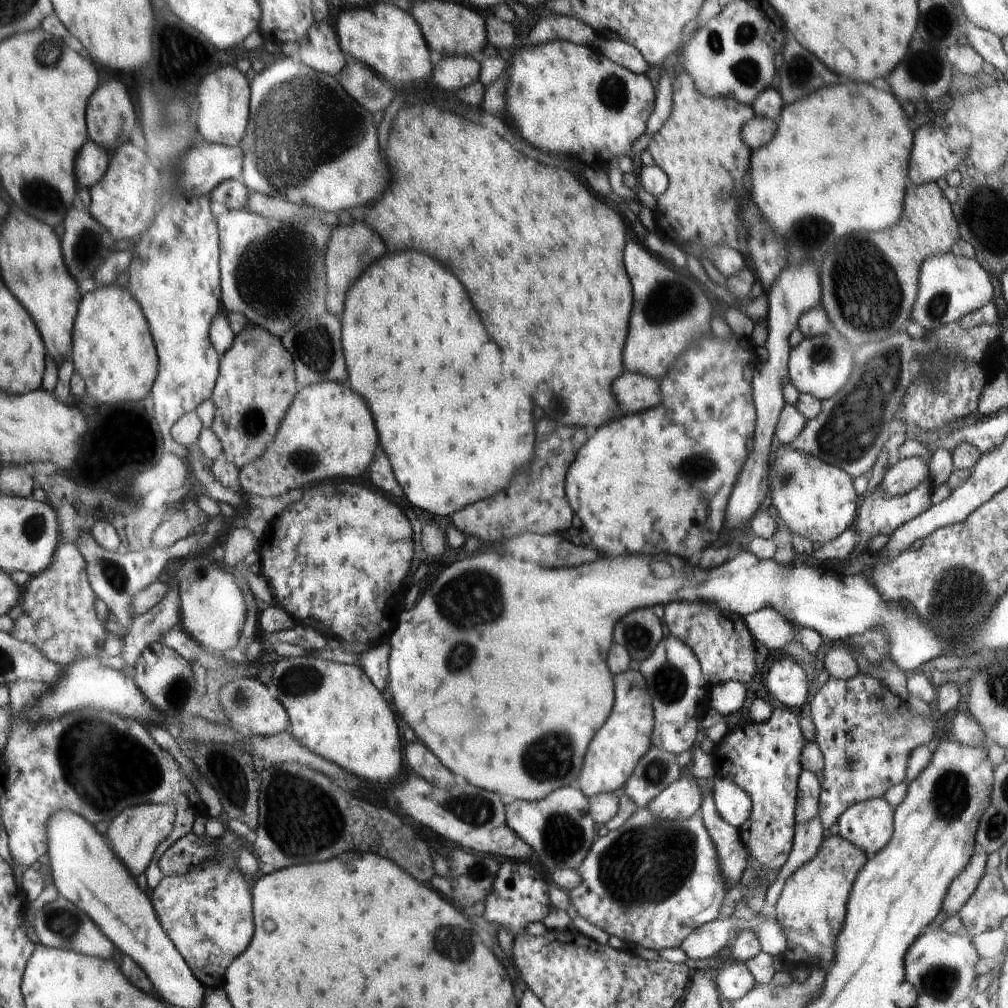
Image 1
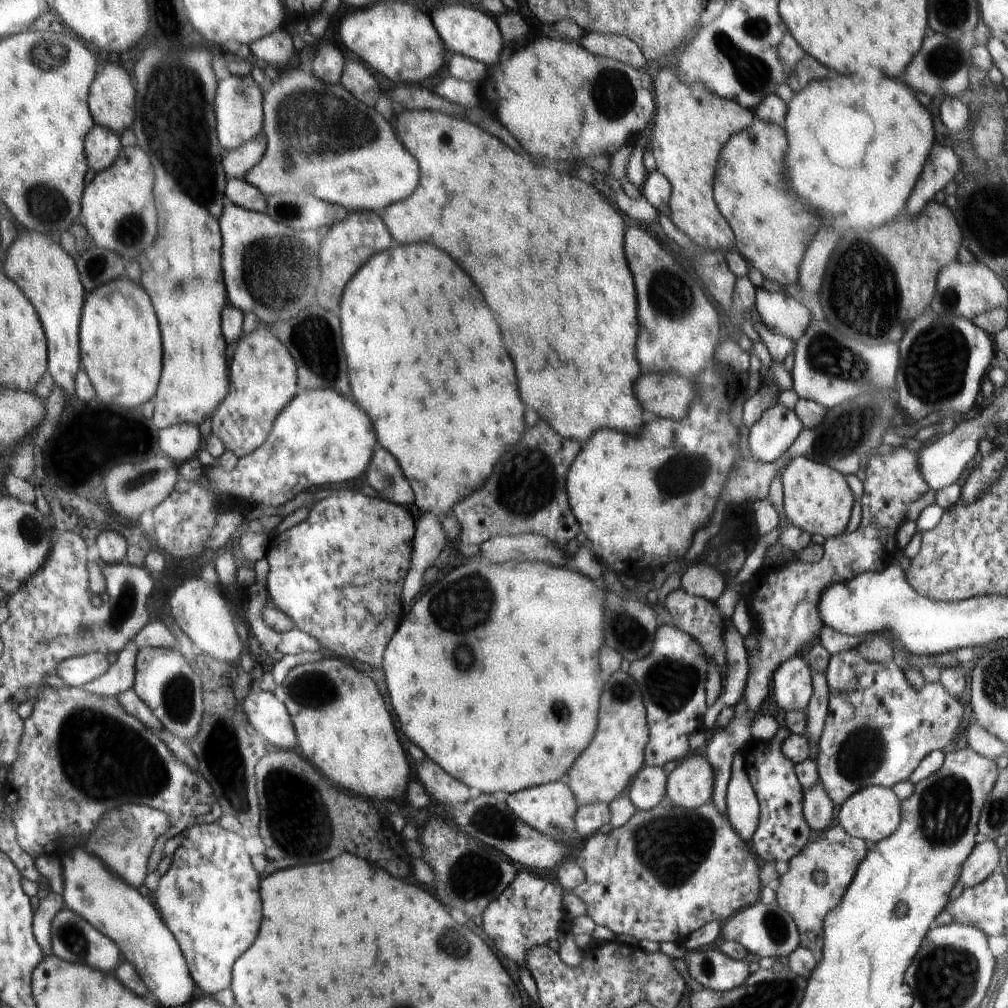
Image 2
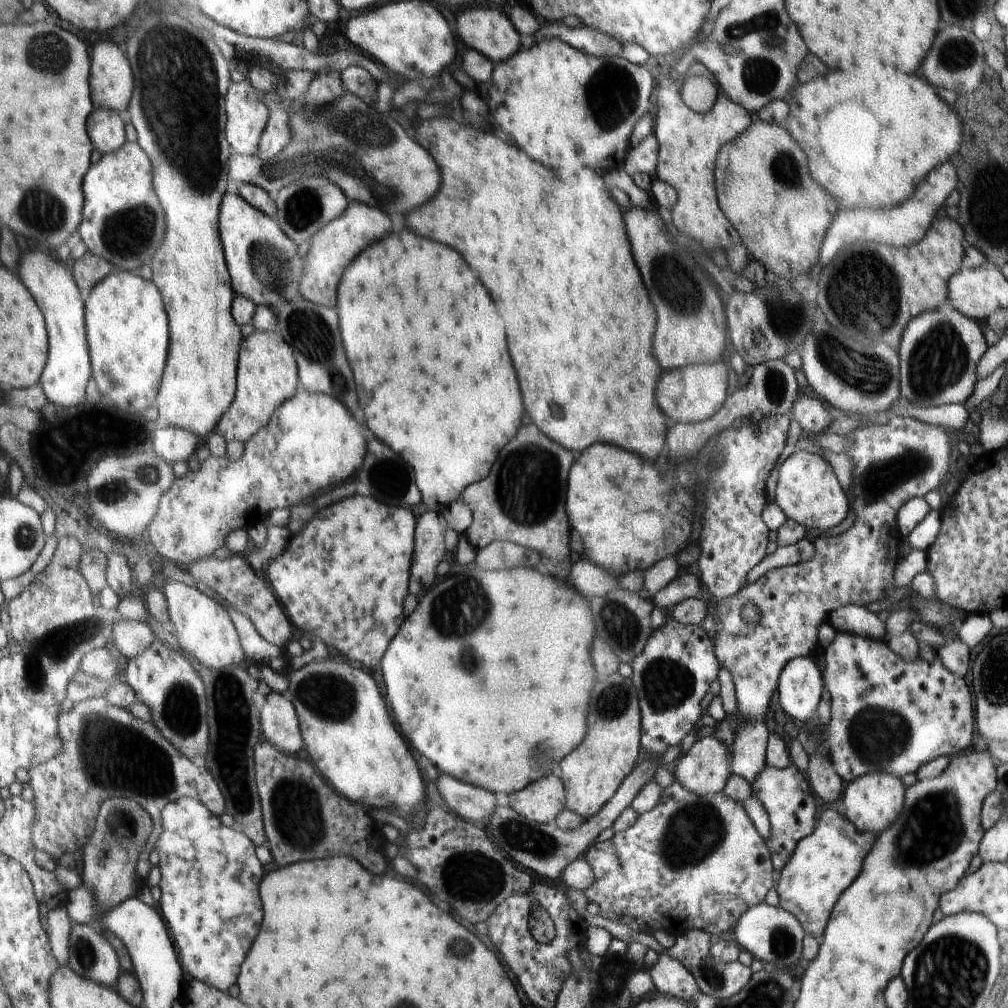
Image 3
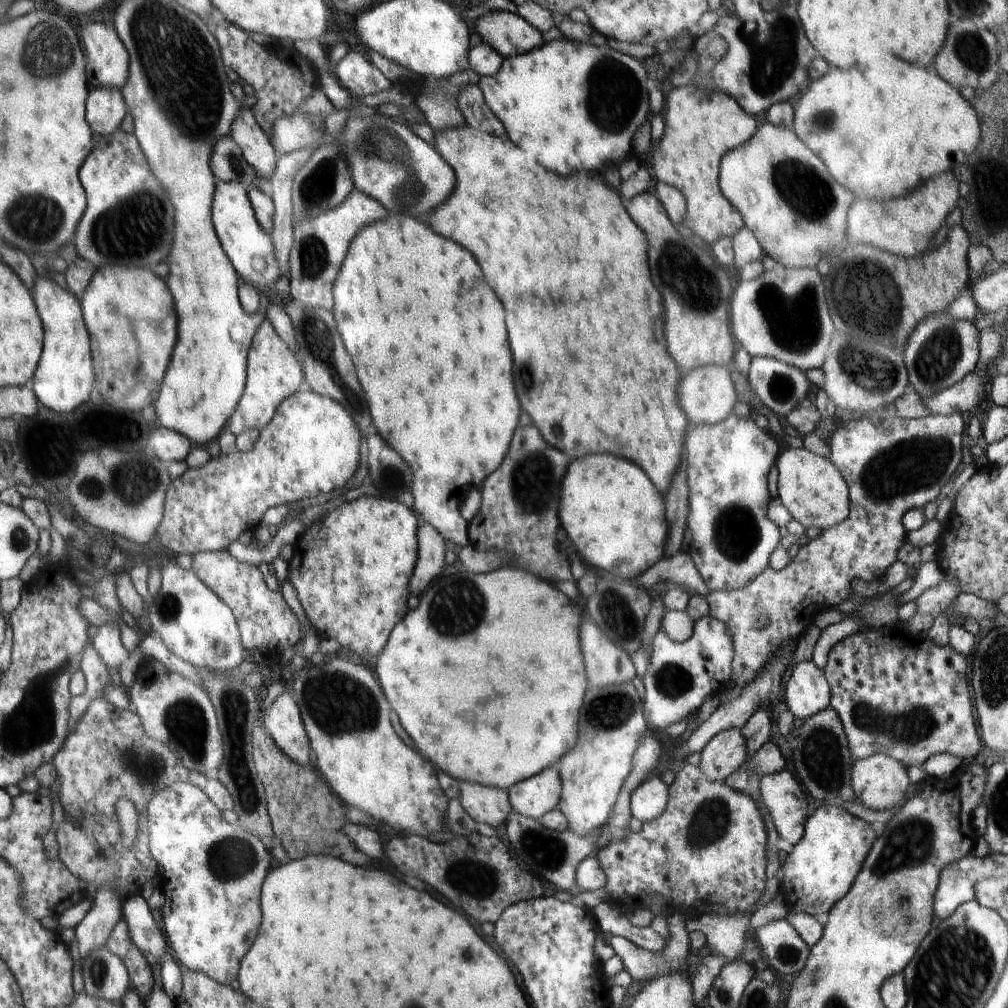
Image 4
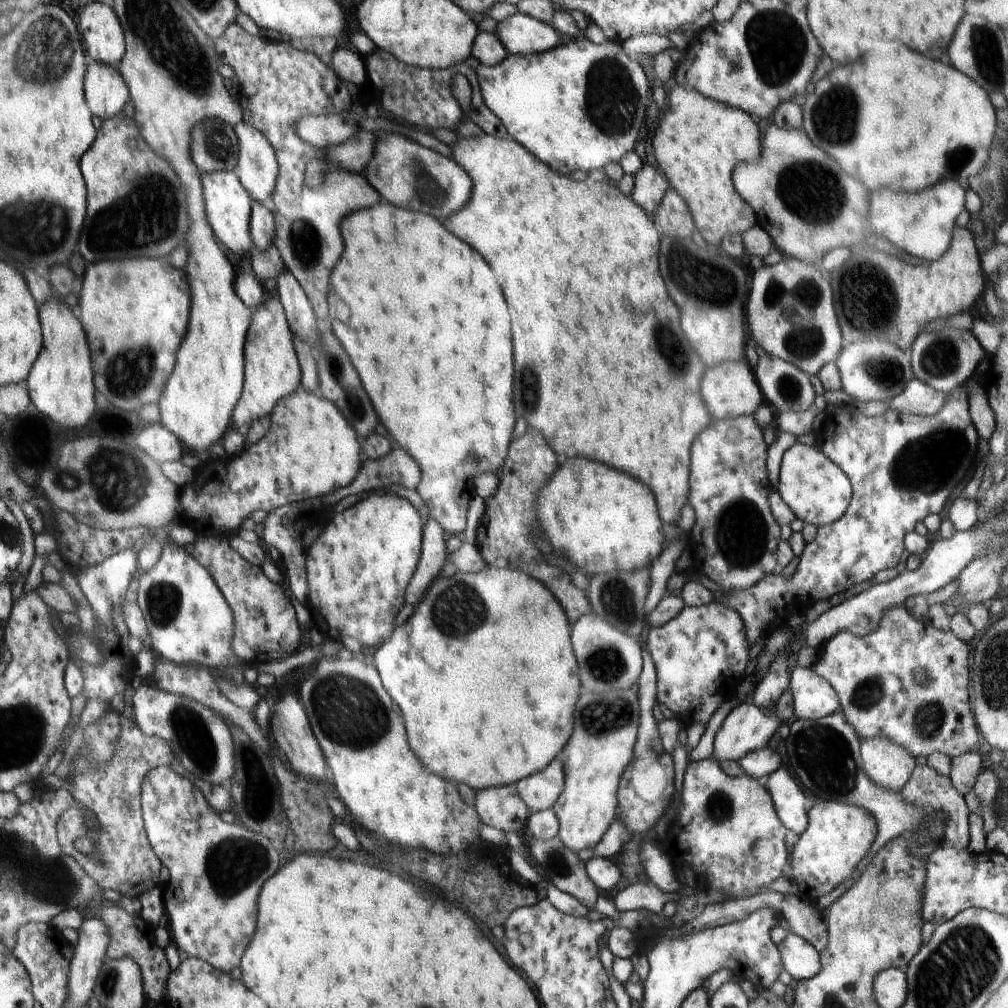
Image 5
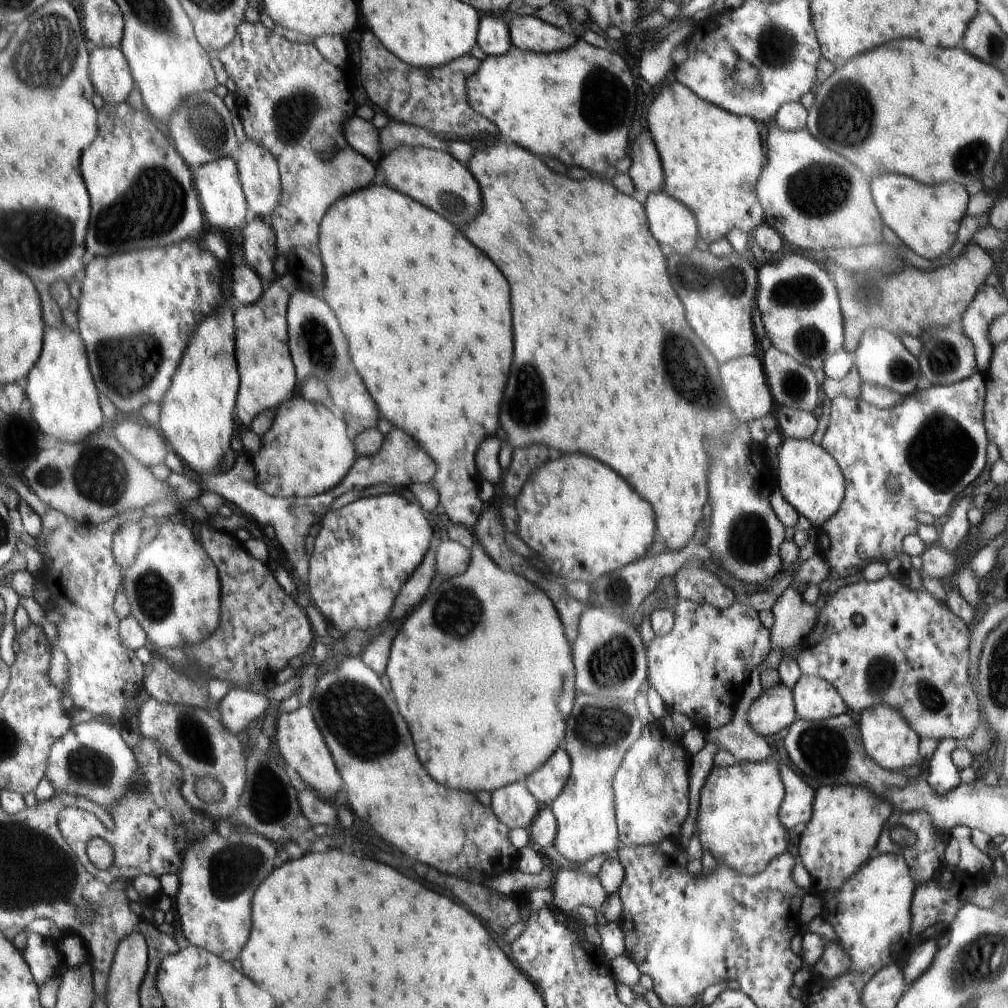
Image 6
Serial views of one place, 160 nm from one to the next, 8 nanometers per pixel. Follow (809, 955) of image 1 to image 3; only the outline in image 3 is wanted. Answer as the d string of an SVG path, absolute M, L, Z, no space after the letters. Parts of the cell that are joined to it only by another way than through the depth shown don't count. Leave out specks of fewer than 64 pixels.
M826 809L817 821L814 832L798 842L790 861L782 868L776 889L780 898L779 907L798 920L805 934L822 938L832 908L860 875L876 838L870 830L858 831L842 812Z

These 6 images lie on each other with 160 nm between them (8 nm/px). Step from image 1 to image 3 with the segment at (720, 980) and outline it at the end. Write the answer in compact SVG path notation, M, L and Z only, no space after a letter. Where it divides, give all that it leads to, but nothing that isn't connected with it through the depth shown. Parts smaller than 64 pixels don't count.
M695 928L677 936L676 944L672 948L668 948L666 954L670 958L682 962L684 968L688 968L688 972L694 976L697 988L702 994L718 1000L726 1000L740 992L748 984L748 980L751 980L753 973L750 967L741 964L739 961L732 963L716 962L710 956L711 945L709 940L710 934L708 932L704 932L704 929Z

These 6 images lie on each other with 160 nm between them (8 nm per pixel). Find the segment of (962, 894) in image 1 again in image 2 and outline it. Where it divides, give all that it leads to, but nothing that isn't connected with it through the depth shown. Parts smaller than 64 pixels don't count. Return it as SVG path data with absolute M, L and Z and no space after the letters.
M979 838L962 865L959 882L964 889L983 883L994 871L998 870L999 852L995 841Z

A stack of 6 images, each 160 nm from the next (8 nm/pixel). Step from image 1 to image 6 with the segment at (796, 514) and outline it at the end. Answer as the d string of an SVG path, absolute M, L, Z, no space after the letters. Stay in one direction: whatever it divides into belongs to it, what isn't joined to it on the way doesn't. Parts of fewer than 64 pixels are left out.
M785 438L777 450L777 488L786 502L819 531L840 509L845 496L845 479L834 458L810 439Z

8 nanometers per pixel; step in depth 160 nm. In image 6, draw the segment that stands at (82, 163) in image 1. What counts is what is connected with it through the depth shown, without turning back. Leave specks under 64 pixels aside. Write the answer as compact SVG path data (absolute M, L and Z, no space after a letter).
M92 42L92 82L96 82L96 92L100 94L102 103L120 104L128 98L134 88L131 67L128 66L127 56L120 48L96 46Z

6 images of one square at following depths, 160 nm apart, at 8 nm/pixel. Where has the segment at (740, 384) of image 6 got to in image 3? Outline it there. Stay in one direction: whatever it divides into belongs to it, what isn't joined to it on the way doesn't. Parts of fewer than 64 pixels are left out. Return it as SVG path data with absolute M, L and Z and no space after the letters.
M723 361L664 372L656 386L656 400L660 402L658 406L672 422L701 423L709 420L728 401L728 378L728 368Z

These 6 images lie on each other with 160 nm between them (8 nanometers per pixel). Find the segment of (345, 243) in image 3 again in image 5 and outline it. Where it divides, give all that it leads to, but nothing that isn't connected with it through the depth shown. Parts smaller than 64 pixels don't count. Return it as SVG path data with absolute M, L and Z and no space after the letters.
M232 22L227 32L216 40L215 45L216 50L219 51L221 64L231 66L239 80L237 91L239 92L238 100L244 110L243 123L256 127L256 130L262 132L271 146L275 148L279 158L280 175L274 196L268 203L275 218L275 245L284 260L285 270L302 284L307 298L315 308L319 325L325 326L331 314L330 276L344 248L344 242L342 242L344 239L340 236L340 220L356 210L376 206L382 198L370 186L364 173L350 173L348 170L337 167L334 168L334 172L324 174L324 184L320 188L316 190L308 188L306 167L314 158L318 158L319 163L322 162L322 148L316 148L304 142L300 134L296 134L296 122L310 114L316 116L322 115L322 112L344 112L344 108L350 108L350 94L346 86L338 80L338 76L332 72L331 66L326 66L315 54L296 49L296 46L292 46L286 38L281 42L269 41L262 34L250 34L248 30L244 30L244 26L240 26L240 22Z

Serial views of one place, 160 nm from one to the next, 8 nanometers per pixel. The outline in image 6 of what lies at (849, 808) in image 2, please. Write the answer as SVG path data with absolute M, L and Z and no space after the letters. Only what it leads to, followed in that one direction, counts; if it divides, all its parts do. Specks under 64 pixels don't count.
M882 702L870 710L862 712L859 728L860 737L866 754L876 762L878 766L890 770L890 772L902 771L904 768L910 768L912 764L921 759L920 757L920 736L916 734L916 730L912 730L908 726L908 720L902 718L902 714L898 710L892 710L890 706L884 706Z

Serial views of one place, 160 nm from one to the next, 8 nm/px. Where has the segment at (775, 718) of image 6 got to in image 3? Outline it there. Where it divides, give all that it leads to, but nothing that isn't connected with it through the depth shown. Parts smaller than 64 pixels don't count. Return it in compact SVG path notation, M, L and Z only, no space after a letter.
M712 736L694 742L673 775L692 794L719 794L731 774L731 752L720 738Z

